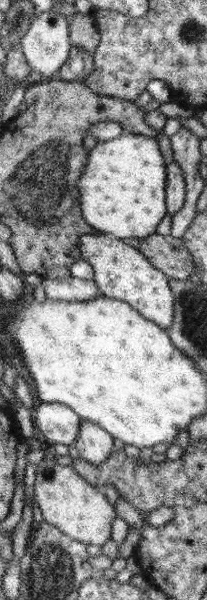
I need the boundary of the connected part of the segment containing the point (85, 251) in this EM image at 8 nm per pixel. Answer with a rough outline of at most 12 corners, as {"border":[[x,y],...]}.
{"border":[[82,235],[102,296],[168,328],[169,277],[112,235]]}

